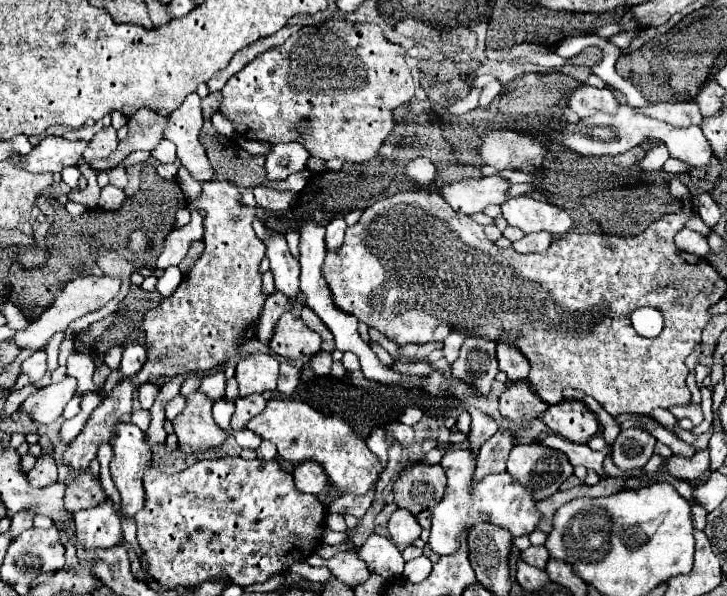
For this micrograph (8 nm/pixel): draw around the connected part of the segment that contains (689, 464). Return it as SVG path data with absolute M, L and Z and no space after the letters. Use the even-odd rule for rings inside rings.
M701 450L693 458L681 458L681 456L673 454L661 470L669 472L671 476L675 476L679 480L691 482L691 480L697 480L707 468L709 468L709 454L707 454L707 450Z

